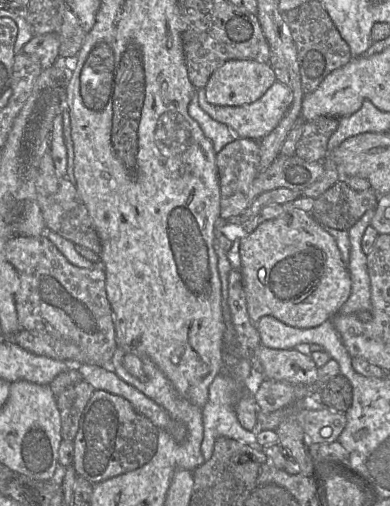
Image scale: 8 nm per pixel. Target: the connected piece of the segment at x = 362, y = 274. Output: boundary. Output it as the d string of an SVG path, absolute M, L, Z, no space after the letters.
M374 209L366 211L348 230L350 242L348 270L351 277L351 293L347 301L339 308L339 314L358 314L362 311L371 313L372 311L370 280L361 241L373 216Z

